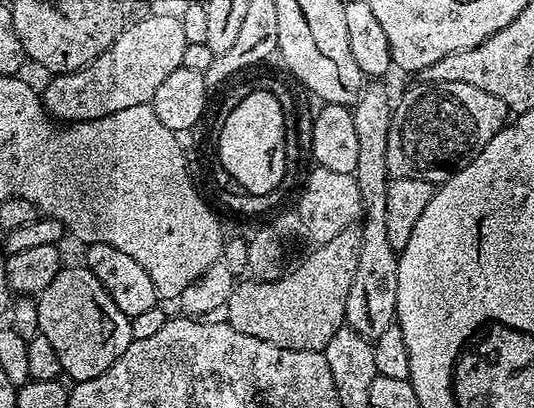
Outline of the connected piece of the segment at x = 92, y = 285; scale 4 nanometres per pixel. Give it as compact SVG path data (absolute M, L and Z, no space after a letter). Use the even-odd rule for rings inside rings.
M85 265L64 266L57 277L53 277L53 281L49 281L49 285L45 285L45 289L39 292L36 309L39 334L49 337L49 342L57 353L57 361L61 361L62 374L68 375L75 383L101 377L101 373L105 373L105 369L109 369L109 365L113 365L113 361L117 361L117 357L121 357L121 353L125 353L125 349L129 349L131 344L130 319L125 313L121 313L121 309L117 309L117 305L113 305L113 297L105 293L101 281L97 281L97 277L93 277L93 273Z

